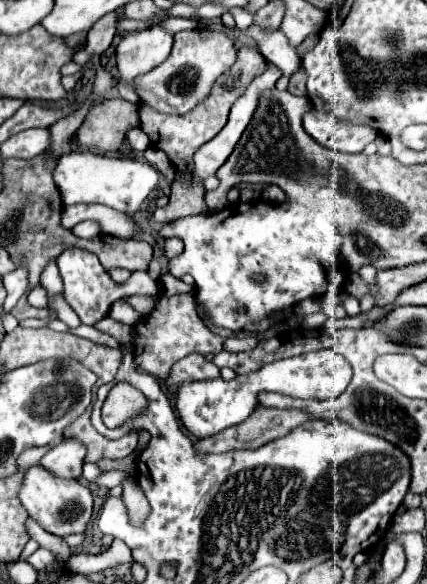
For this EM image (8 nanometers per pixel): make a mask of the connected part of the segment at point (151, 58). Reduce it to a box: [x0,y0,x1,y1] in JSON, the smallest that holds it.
[116,27,172,103]

